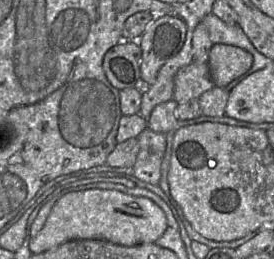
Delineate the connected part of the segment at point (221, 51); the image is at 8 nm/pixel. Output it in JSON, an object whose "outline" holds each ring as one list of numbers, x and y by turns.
{"outline":[[213,44,208,59,210,77,214,86,225,88,250,70,252,55,236,46]]}

